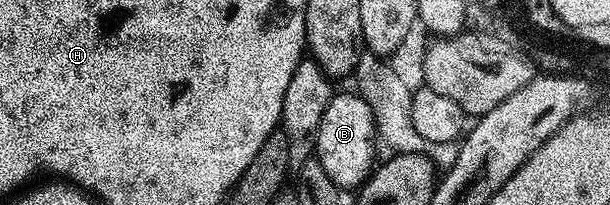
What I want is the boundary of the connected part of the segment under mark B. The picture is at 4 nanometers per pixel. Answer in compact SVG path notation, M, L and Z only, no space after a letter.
M344 91L340 95L339 92L333 94L330 105L326 105L326 113L322 113L322 121L314 136L314 155L320 160L322 169L326 169L326 173L330 173L330 181L334 181L341 189L348 189L348 187L356 189L374 170L372 158L376 155L376 147L372 142L377 142L377 139L378 121L374 116L373 104L363 94L351 95L350 92Z

